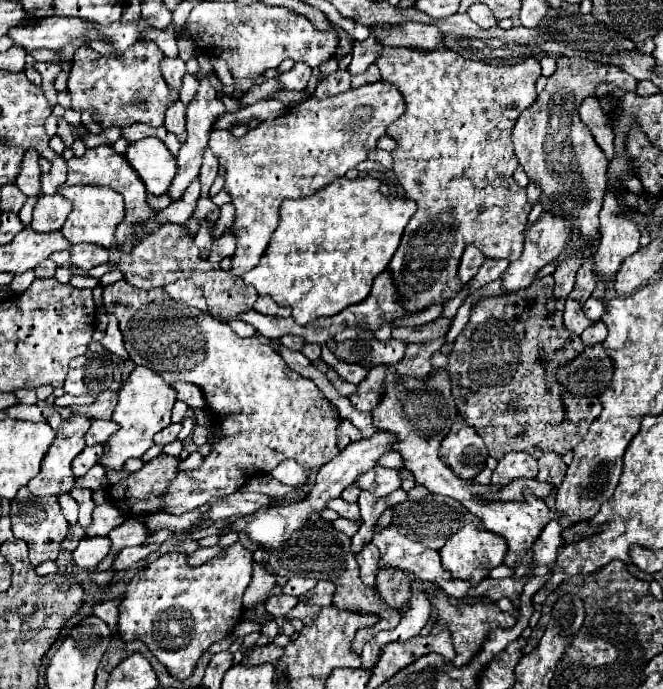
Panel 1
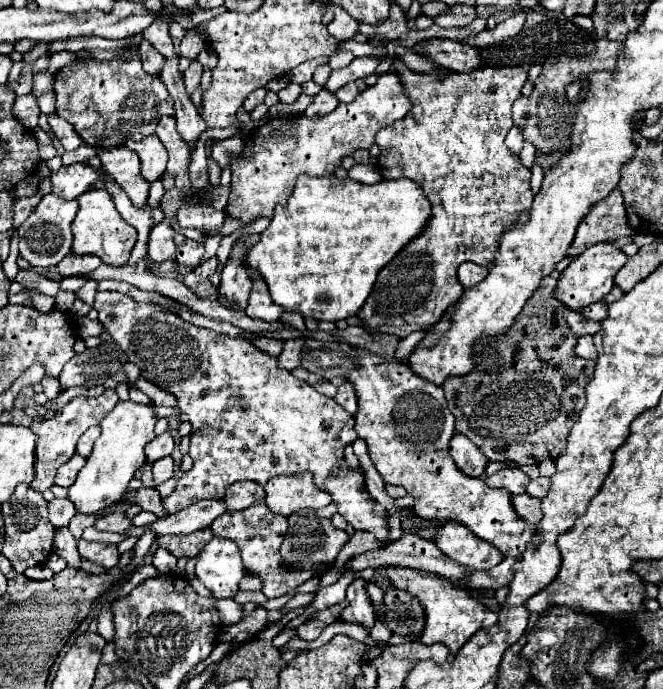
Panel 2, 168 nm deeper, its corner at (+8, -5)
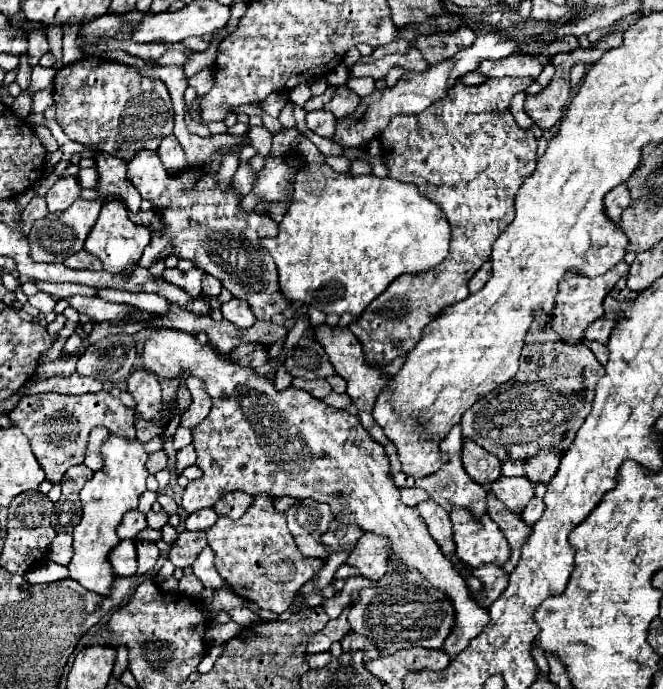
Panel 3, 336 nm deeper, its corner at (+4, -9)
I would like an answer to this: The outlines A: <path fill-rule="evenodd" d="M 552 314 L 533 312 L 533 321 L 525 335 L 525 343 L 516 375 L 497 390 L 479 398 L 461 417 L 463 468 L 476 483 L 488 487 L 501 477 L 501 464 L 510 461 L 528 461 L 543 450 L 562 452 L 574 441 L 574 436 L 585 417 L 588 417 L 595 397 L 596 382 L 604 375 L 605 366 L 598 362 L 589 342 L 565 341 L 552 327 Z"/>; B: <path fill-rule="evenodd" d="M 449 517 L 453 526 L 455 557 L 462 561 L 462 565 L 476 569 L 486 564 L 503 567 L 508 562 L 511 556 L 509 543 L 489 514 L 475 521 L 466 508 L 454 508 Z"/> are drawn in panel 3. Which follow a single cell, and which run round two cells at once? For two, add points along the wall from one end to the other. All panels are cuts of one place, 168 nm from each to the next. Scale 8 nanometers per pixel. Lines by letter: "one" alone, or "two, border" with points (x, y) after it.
A: two, border (464, 439), (473, 440), (496, 456), (501, 463)
B: one

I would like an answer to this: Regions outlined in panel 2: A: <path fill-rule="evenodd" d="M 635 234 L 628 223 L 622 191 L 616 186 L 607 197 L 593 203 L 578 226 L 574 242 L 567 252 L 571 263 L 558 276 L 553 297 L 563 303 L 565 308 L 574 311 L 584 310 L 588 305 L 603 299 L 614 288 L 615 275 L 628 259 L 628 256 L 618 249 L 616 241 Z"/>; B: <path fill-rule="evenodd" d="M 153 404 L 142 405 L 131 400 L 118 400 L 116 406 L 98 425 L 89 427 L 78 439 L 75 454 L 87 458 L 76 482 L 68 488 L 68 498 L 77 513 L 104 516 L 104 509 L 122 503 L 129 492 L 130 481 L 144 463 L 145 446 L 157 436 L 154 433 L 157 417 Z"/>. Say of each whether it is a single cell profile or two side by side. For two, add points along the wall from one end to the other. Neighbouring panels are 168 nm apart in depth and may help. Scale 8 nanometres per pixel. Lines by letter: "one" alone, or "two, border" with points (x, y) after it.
A: two, border (615, 243), (604, 241), (592, 244), (571, 259)
B: two, border (98, 425), (100, 429), (99, 436), (94, 441), (90, 454), (86, 457)

